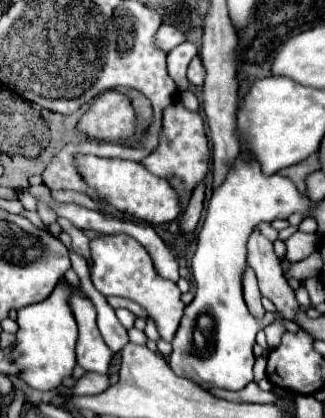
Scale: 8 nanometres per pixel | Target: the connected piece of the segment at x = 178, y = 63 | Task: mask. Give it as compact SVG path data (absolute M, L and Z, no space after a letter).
M183 42L181 46L173 48L167 54L167 70L169 76L175 80L177 88L183 92L189 88L189 80L187 80L187 66L191 62L193 56L197 56L197 46L193 42Z

